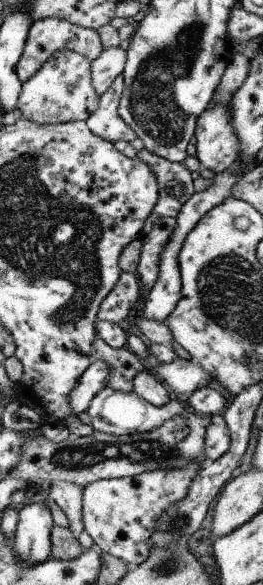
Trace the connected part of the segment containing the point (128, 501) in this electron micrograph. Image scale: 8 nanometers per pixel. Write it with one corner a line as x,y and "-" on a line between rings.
187,464
183,470
153,470
143,472
133,478
101,479
89,484
83,490
82,496
82,520
84,530
95,541
95,547
123,560
125,563
141,564
147,560
152,549
151,534
155,532
155,522
161,518
163,512
167,512
169,506
181,502
187,492
189,484
195,480
199,470
203,467
199,464

